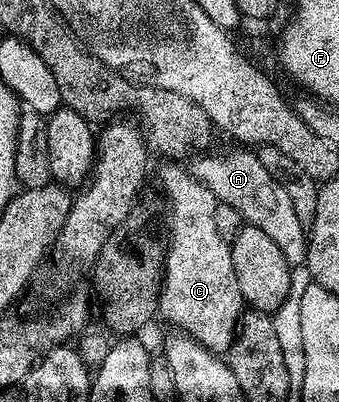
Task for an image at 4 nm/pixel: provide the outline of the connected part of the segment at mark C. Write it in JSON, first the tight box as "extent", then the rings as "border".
{"extent":[158,165,246,353],"border":[[[168,165],[172,167],[164,167],[160,171],[160,187],[164,190],[164,195],[168,198],[168,227],[172,230],[172,236],[167,236],[166,239],[166,254],[164,256],[164,281],[160,284],[160,306],[158,308],[159,314],[165,315],[170,322],[173,323],[173,328],[179,329],[183,334],[191,337],[200,343],[206,350],[213,353],[227,352],[229,345],[234,341],[236,336],[236,329],[240,326],[240,316],[246,310],[246,304],[242,293],[238,289],[238,277],[234,277],[234,261],[232,260],[232,249],[229,243],[222,241],[222,236],[218,234],[218,228],[214,226],[214,209],[217,201],[214,193],[210,193],[210,189],[206,189],[206,185],[202,185],[196,180],[196,176],[192,174],[191,170],[180,168],[180,165]]]}

